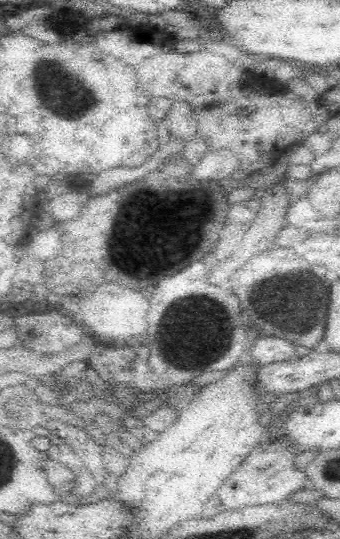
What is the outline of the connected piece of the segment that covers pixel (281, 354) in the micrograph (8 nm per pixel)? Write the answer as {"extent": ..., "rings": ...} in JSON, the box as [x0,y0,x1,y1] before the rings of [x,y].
{"extent":[248,337,300,364],"rings":[[[263,337],[255,339],[251,349],[248,350],[248,357],[253,357],[257,364],[273,364],[285,362],[296,357],[300,351],[289,341],[278,337]]]}

